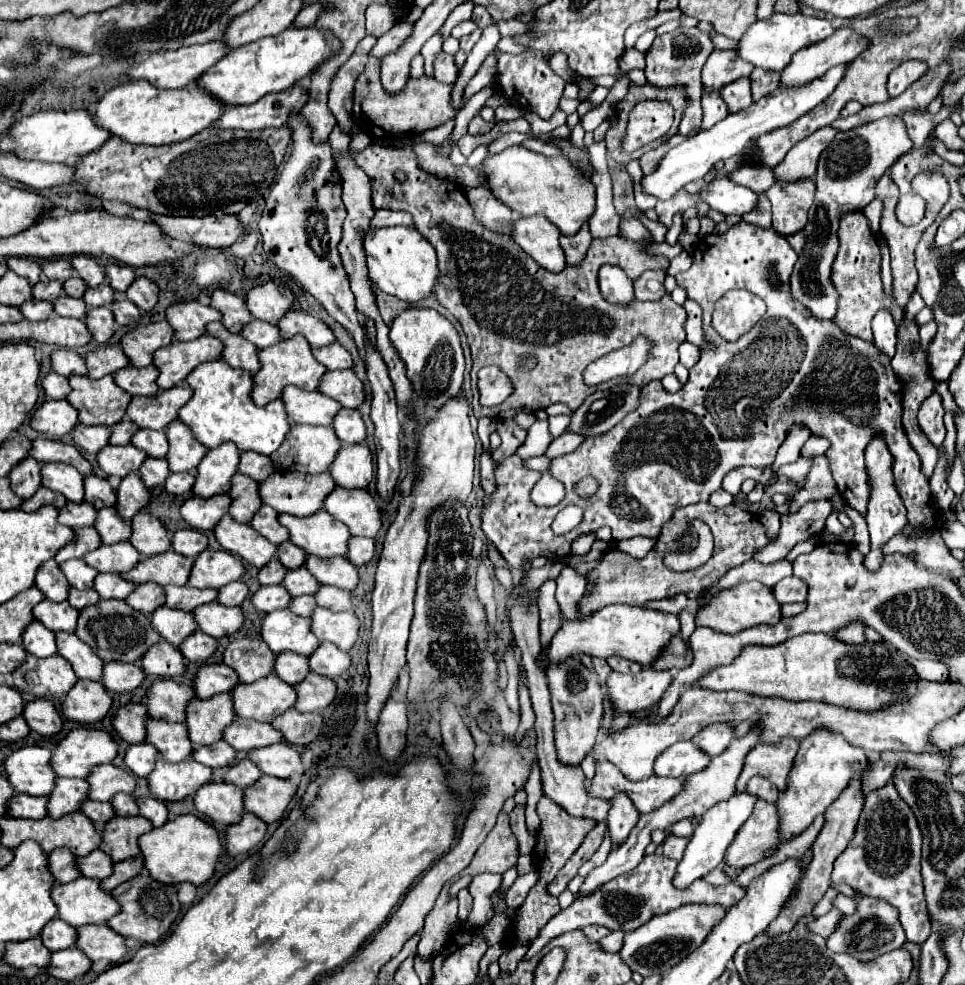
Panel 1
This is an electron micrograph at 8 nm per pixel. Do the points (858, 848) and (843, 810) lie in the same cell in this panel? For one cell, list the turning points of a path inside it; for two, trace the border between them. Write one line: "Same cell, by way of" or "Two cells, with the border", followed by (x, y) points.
Two cells, with the border (832, 885), (831, 875), (834, 862), (847, 848), (852, 836), (855, 834), (859, 815), (863, 810), (864, 798)

